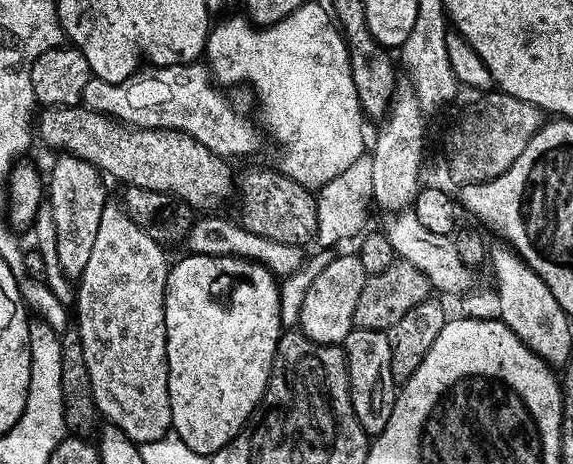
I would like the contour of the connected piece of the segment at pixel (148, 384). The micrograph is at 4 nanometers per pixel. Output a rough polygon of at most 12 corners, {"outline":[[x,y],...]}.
{"outline":[[103,206],[78,279],[96,411],[168,435],[166,251]]}

